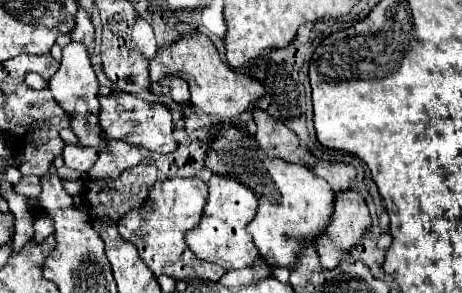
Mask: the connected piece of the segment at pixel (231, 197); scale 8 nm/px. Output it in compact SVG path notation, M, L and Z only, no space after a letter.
M213 173L209 179L209 199L201 223L197 229L189 231L185 239L189 249L197 257L209 263L217 263L227 271L249 267L257 257L257 249L253 247L253 241L245 231L245 185L241 185L241 181L233 177Z

